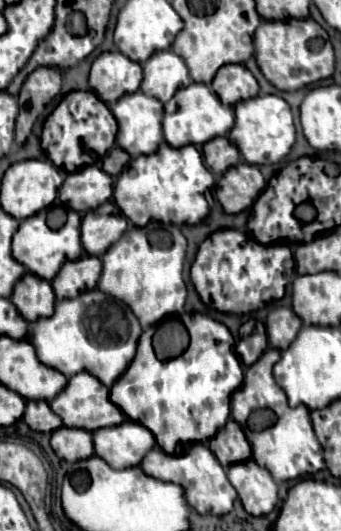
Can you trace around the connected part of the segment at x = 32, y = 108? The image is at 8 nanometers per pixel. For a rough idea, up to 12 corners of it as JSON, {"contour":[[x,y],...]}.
{"contour":[[38,67],[18,95],[18,145],[36,117],[60,93],[56,67]]}

